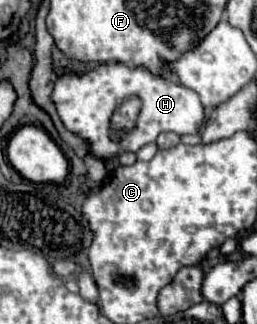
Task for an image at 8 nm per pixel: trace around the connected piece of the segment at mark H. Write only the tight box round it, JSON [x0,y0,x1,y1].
[52,64,204,160]

